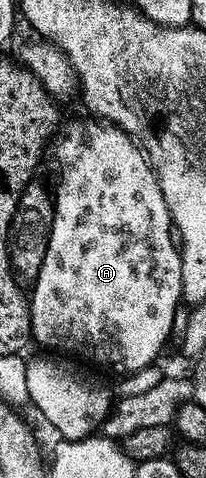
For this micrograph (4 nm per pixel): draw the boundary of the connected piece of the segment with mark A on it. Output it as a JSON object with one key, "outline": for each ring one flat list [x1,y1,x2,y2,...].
{"outline":[[88,120,89,122,73,122,69,127,66,125,64,129,60,131,59,137,55,142,55,150,57,146,57,166,61,169,61,179,57,182,57,188,55,186,55,193,53,194,54,204,54,218,51,224,49,243,47,244,46,258,43,260,42,267,38,270,38,276,36,281,32,283,33,294,31,290,31,297,29,298,29,319,31,320,31,338,35,343,38,342,41,346,46,346,46,351,57,352,53,350,62,350,65,354,74,354,77,358,86,358,89,362,94,362,97,366,106,366,109,370,114,370,117,376,124,376,126,374,134,373,137,369,145,368,158,361,157,353,160,352,164,346,165,341,171,338,173,334,173,321,177,315,179,307,182,305,183,299,181,296,181,251,178,243,175,241,175,227,173,225,173,217,169,214,167,208,167,200,163,200,163,192,159,188,157,183,157,174,153,170,153,167,149,165,149,159,145,157,145,151,137,145,134,139,129,135,123,133,117,126,111,126,101,120]]}

